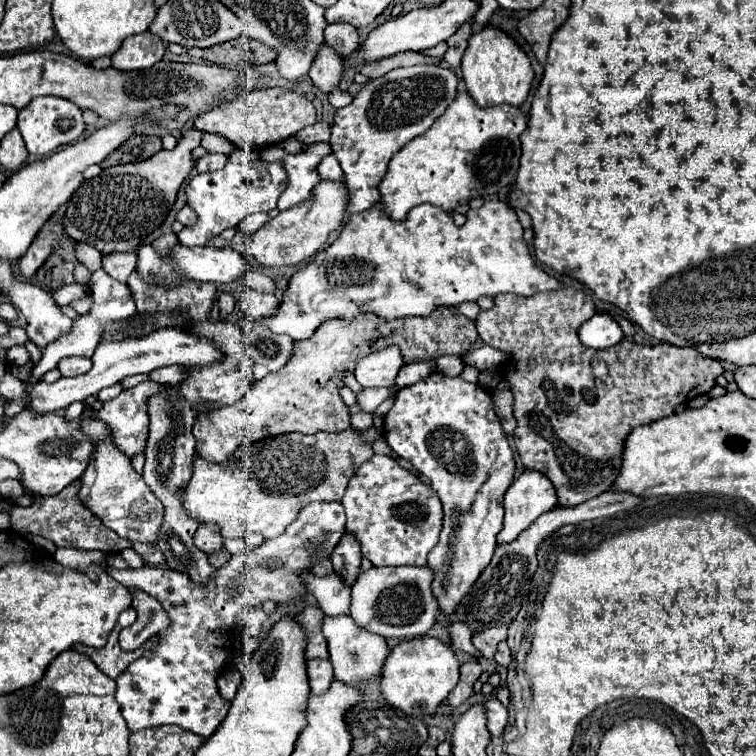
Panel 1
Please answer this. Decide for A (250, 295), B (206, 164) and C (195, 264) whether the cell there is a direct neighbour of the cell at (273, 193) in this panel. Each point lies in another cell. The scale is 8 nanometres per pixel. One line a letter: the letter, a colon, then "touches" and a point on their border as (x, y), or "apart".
A: apart
B: touches (217, 169)
C: touches (191, 245)

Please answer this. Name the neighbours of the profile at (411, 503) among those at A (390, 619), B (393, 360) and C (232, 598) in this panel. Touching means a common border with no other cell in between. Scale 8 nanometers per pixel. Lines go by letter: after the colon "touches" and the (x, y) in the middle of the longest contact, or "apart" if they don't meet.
A: touches (400, 565)
B: apart
C: touches (344, 515)

